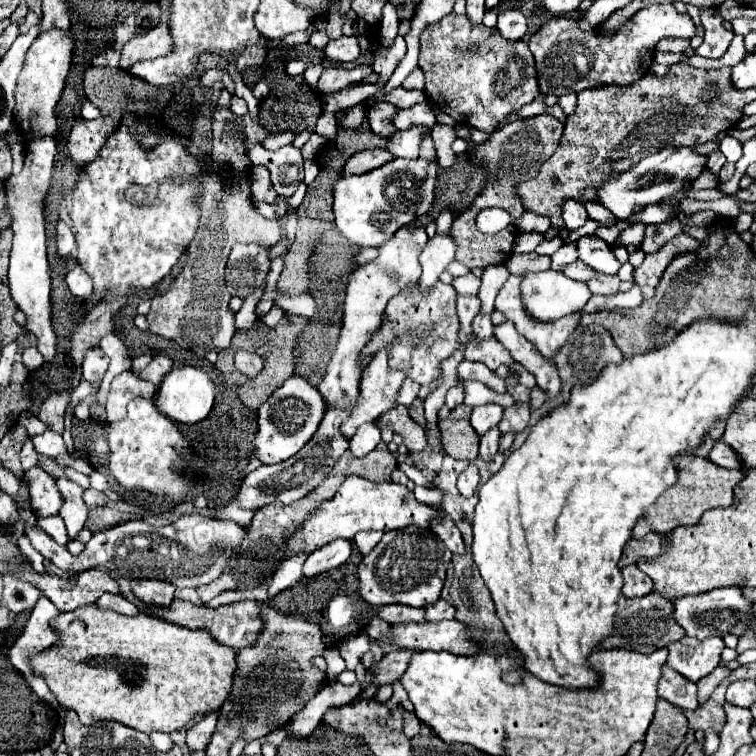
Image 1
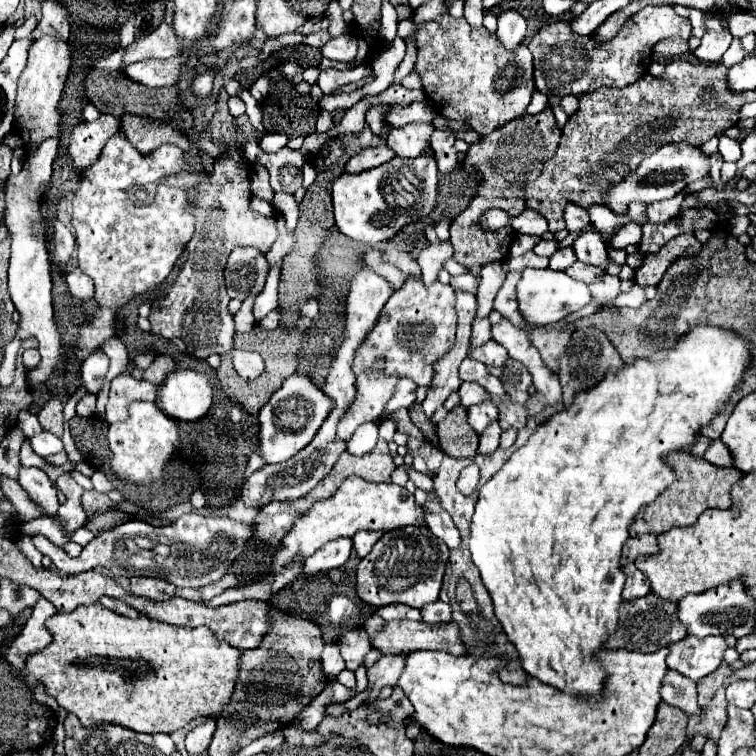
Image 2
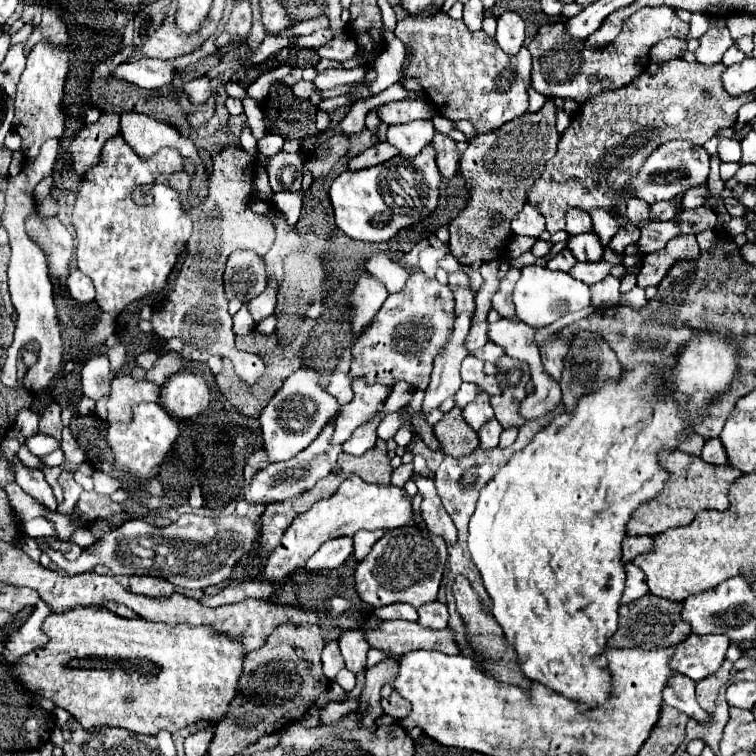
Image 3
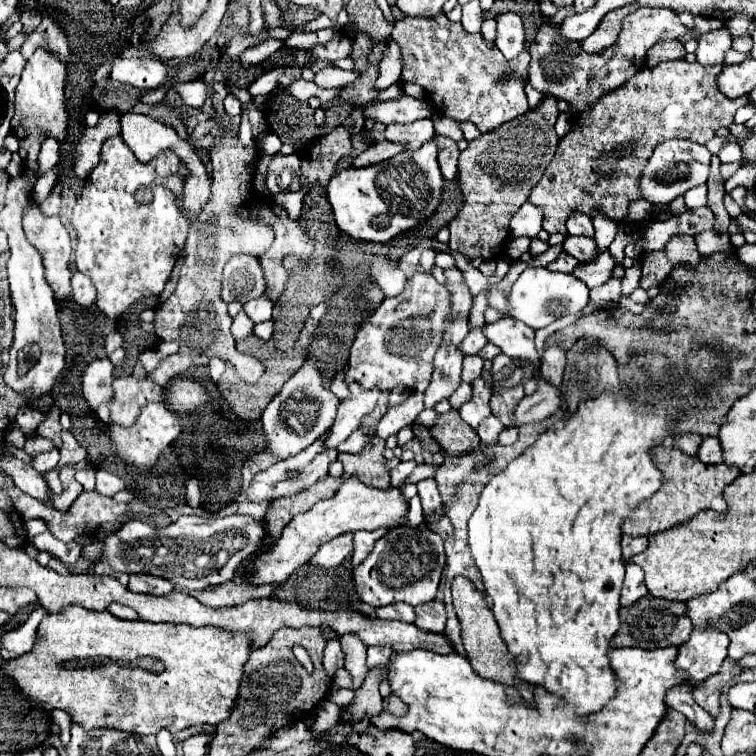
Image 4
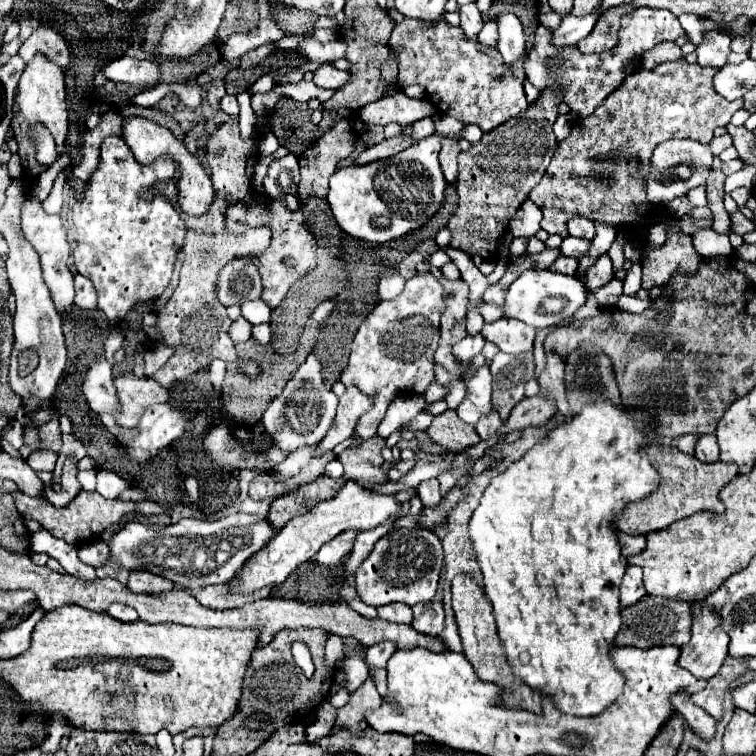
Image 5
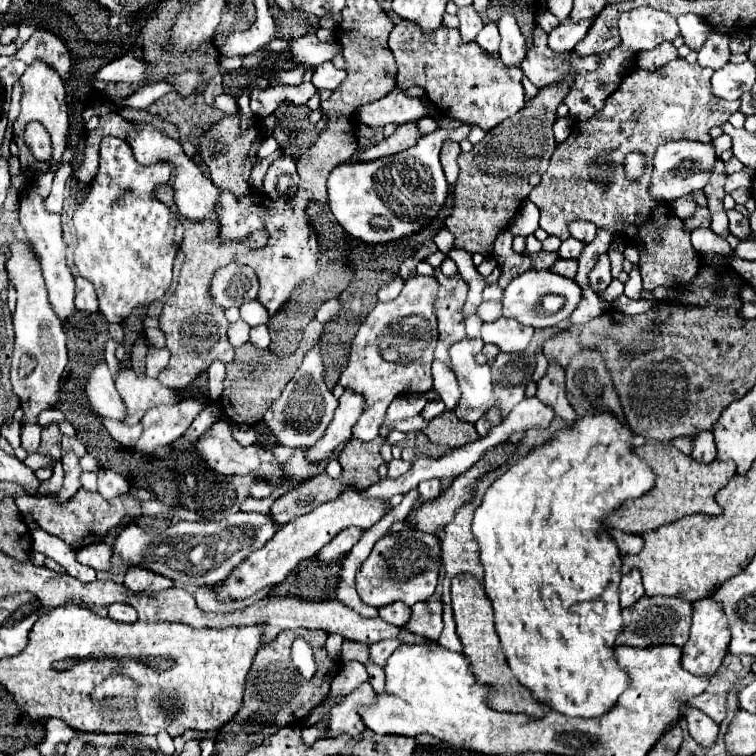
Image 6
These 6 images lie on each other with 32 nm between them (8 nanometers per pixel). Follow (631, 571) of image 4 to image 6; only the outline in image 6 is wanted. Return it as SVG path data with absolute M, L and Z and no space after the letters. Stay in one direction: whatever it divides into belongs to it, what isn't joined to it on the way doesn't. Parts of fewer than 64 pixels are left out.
M632 568L628 574L622 576L620 582L620 604L622 608L628 608L636 604L644 596L644 586L642 586L642 574L638 568Z

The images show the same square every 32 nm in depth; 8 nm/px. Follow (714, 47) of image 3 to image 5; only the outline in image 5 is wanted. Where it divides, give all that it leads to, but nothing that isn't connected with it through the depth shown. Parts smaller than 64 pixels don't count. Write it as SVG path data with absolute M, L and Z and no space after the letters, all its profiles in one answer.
M712 30L706 32L700 46L696 48L698 62L702 66L722 68L726 64L726 56L730 52L730 34L726 30Z

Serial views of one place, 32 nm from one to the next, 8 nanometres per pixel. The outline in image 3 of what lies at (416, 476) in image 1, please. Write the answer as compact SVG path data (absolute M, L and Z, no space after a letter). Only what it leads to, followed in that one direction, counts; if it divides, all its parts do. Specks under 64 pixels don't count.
M418 476L416 480L418 492L422 492L424 500L422 500L422 518L428 526L428 530L440 538L444 538L444 542L448 546L454 546L458 542L458 530L452 522L452 518L448 516L448 512L444 510L440 496L434 488L434 480L428 476Z

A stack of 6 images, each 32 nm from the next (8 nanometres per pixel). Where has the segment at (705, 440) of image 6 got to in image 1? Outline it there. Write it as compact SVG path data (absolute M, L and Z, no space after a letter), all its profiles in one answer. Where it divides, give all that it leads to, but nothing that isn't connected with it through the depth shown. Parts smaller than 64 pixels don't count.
M718 440L716 442L716 446L712 448L712 452L710 452L710 456L708 456L714 464L718 464L718 466L722 466L722 468L736 468L736 470L742 470L744 474L748 472L748 470L744 470L744 462L742 462L742 458L734 452L734 448L730 448L724 440Z

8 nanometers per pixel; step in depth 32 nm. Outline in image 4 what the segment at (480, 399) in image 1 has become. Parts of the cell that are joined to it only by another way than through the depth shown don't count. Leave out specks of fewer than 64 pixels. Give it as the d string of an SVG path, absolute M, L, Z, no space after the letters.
M472 384L460 386L460 388L450 396L450 402L452 402L454 408L460 408L460 406L462 406L464 402L468 402L468 400L472 400Z

